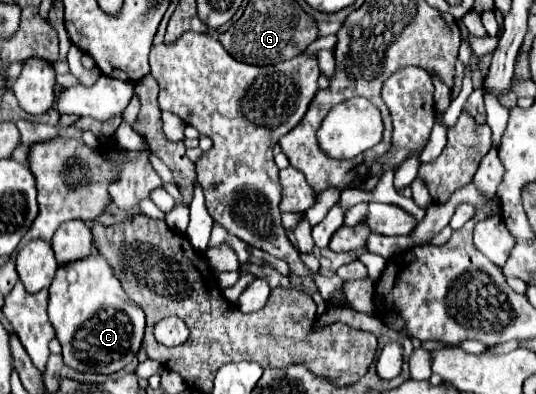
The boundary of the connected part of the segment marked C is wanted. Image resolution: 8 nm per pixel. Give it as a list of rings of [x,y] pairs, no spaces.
[[[100,253],[62,265],[50,285],[48,317],[62,345],[68,367],[88,373],[110,375],[124,369],[138,353],[144,337],[146,317],[122,289],[114,269]]]

